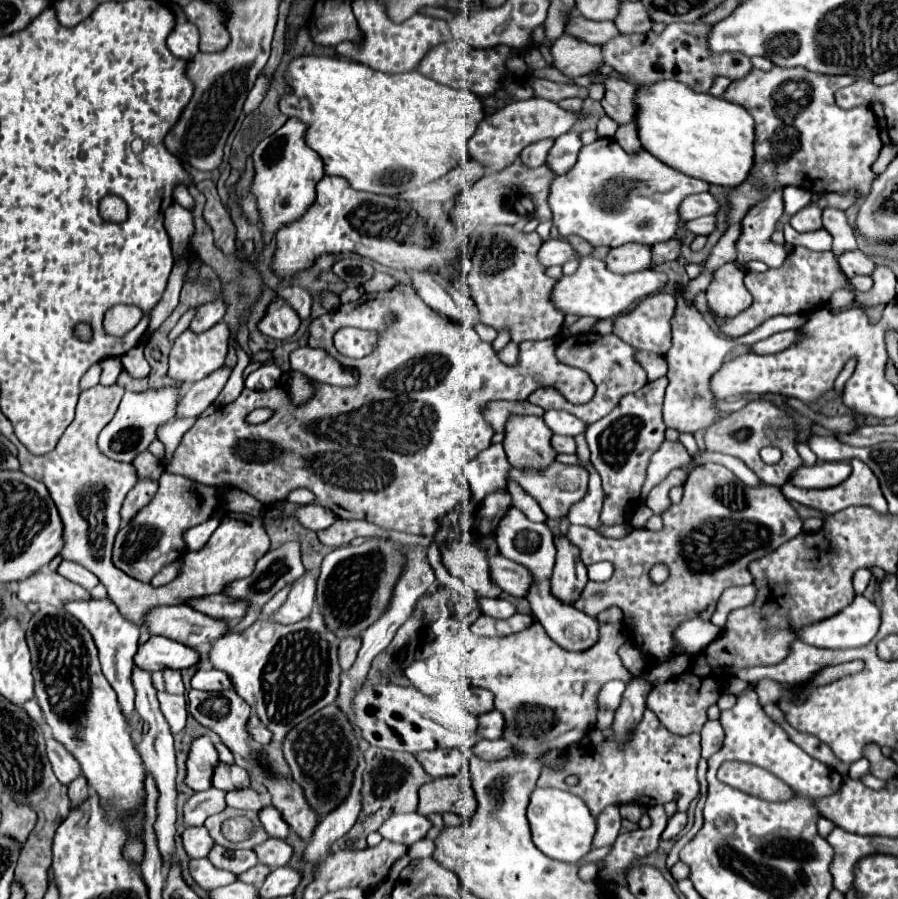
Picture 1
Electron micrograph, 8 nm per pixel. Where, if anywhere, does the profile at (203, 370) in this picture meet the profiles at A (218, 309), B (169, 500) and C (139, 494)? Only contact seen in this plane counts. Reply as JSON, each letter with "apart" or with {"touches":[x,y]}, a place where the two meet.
{"A":{"touches":[204,330]},"B":"apart","C":"apart"}

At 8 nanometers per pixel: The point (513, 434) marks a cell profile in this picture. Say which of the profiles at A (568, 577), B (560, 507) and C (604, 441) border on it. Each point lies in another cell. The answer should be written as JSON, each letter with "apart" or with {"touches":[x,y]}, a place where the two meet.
{"A":"apart","B":{"touches":[533,468]},"C":"apart"}

